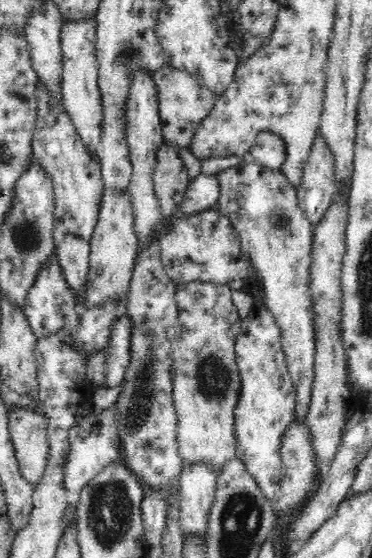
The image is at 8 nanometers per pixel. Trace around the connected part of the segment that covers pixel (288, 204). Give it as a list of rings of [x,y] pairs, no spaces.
[[[248,154],[237,166],[232,166],[217,175],[220,198],[216,209],[221,215],[229,217],[237,238],[241,241],[241,251],[249,257],[257,275],[257,297],[259,304],[273,313],[282,334],[282,348],[286,354],[287,366],[296,388],[295,418],[304,423],[310,405],[312,384],[315,376],[314,318],[313,303],[309,292],[311,268],[312,233],[311,221],[300,210],[296,186],[291,184],[281,171],[265,168]]]

